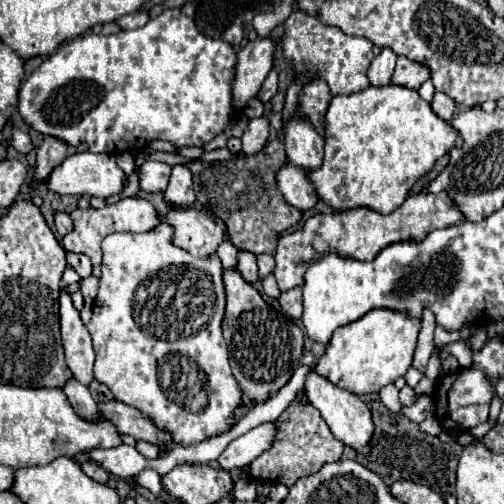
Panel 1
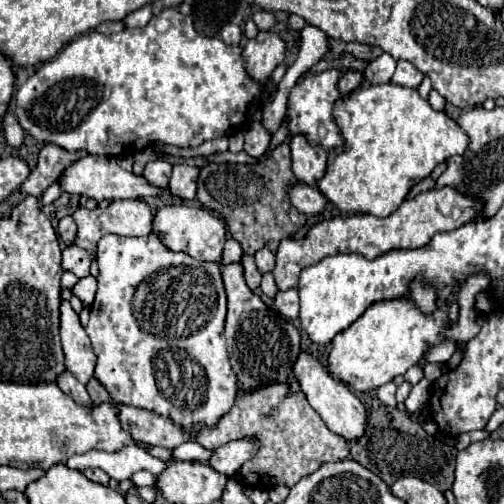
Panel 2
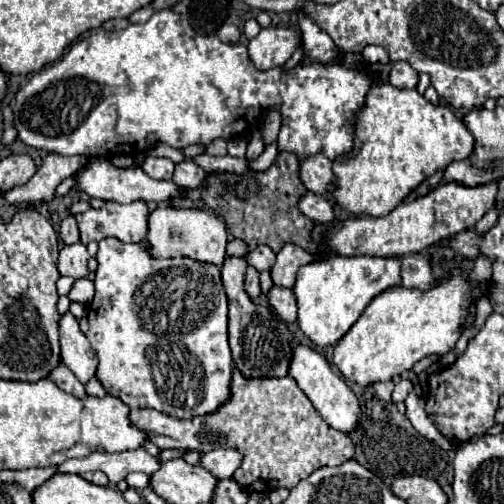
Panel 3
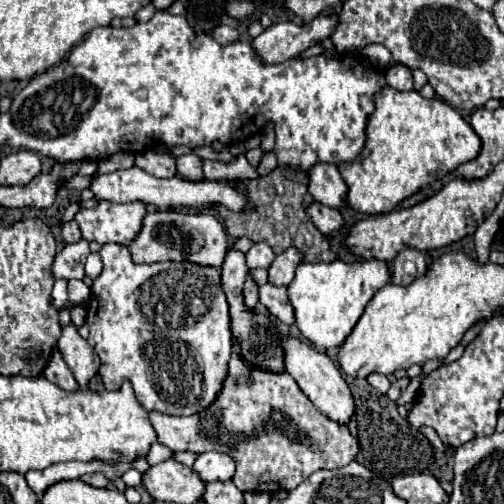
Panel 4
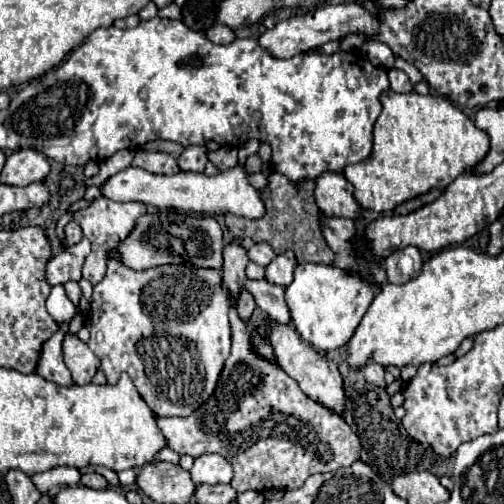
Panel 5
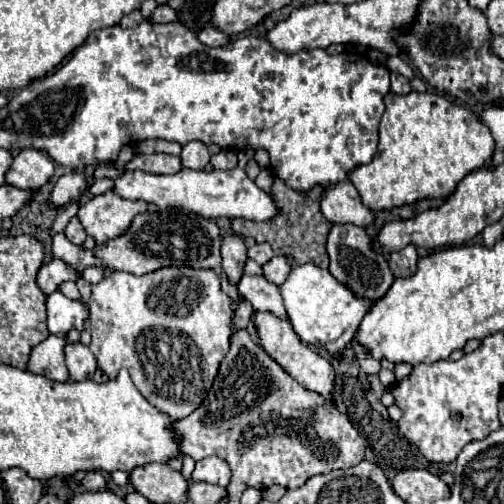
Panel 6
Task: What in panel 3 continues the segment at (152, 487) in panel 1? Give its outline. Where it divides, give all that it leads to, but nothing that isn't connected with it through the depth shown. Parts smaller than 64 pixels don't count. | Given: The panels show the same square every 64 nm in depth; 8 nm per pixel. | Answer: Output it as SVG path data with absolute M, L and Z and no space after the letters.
M132 472L132 474L126 478L126 482L128 482L130 488L142 490L142 488L146 488L146 486L150 484L150 476L144 474L144 472Z

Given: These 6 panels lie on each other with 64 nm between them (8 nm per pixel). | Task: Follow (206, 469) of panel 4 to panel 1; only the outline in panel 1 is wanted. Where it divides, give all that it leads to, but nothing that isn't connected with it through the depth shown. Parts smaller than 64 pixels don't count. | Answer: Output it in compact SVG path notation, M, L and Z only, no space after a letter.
M264 422L244 436L232 440L228 448L220 454L218 462L224 470L234 470L248 466L256 456L260 456L264 450L272 448L276 438L276 422Z

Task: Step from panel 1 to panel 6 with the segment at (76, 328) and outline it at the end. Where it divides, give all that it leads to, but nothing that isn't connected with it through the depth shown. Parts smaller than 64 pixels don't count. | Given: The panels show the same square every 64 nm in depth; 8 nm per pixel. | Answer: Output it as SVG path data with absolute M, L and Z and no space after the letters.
M74 342L66 344L66 366L70 370L70 380L72 382L84 382L90 380L96 372L96 356L90 352L88 346Z

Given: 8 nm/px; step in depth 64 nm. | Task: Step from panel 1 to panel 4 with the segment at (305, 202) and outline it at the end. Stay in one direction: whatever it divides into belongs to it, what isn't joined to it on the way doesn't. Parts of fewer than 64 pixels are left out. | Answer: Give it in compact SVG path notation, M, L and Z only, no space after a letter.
M312 202L308 206L308 216L310 220L316 224L316 228L322 232L322 234L334 234L334 232L340 232L342 224L344 224L344 218L340 216L340 212L336 208L330 208L330 206L324 206L320 202Z

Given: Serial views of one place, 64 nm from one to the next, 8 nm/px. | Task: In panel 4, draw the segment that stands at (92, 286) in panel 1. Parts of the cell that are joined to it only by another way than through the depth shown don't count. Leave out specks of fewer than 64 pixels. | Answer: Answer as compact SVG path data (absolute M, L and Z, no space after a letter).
M70 280L68 282L68 298L70 298L70 304L82 304L90 298L92 290L90 286L84 284L84 280Z

